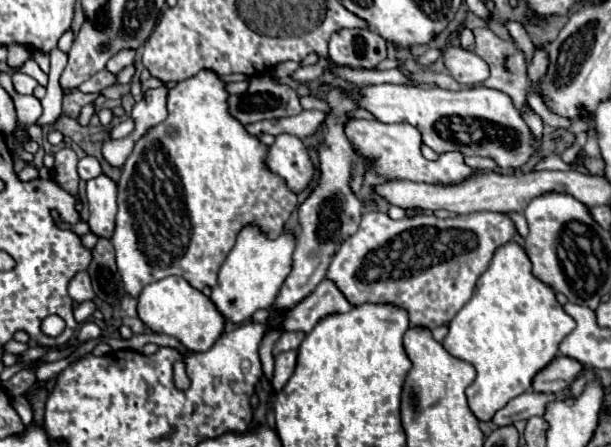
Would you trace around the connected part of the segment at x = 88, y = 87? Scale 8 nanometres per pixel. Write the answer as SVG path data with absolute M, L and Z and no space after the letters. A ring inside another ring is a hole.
M103 69L103 71L99 71L99 73L95 73L93 77L89 77L87 81L83 81L81 85L79 85L79 89L83 91L83 93L101 93L101 91L105 91L107 87L111 87L111 85L117 85L117 77L113 75L113 73L109 73L107 69Z

